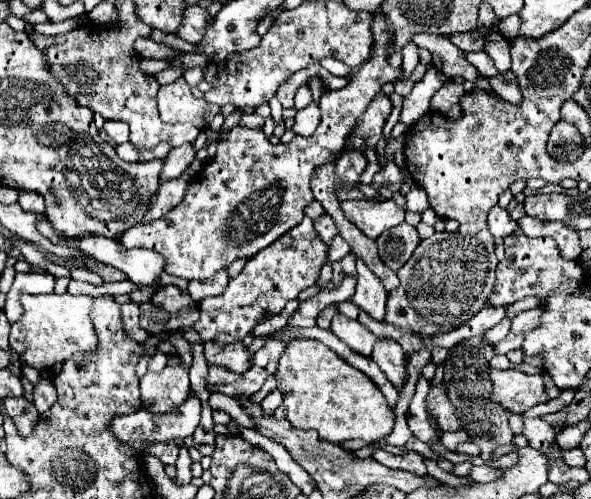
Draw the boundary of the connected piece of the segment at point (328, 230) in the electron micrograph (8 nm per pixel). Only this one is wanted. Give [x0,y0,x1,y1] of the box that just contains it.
[314,215,338,247]

